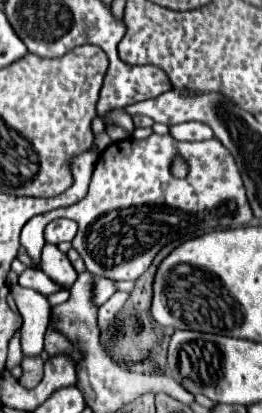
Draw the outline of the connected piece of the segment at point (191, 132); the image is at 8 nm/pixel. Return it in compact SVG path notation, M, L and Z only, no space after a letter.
M181 122L181 124L173 124L169 126L169 134L175 140L211 140L213 138L213 130L203 124L203 122Z

